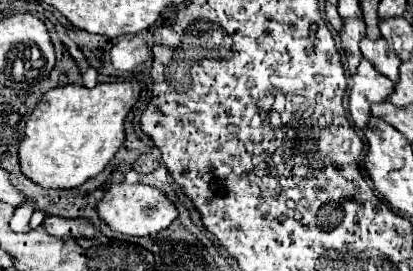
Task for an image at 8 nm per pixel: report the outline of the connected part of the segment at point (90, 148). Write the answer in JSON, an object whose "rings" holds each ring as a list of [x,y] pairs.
{"rings":[[[103,82],[95,88],[85,88],[83,84],[67,84],[43,94],[37,108],[27,118],[25,140],[19,144],[23,174],[43,188],[75,188],[97,176],[125,144],[125,120],[139,100],[139,94],[141,86],[137,82]]]}

